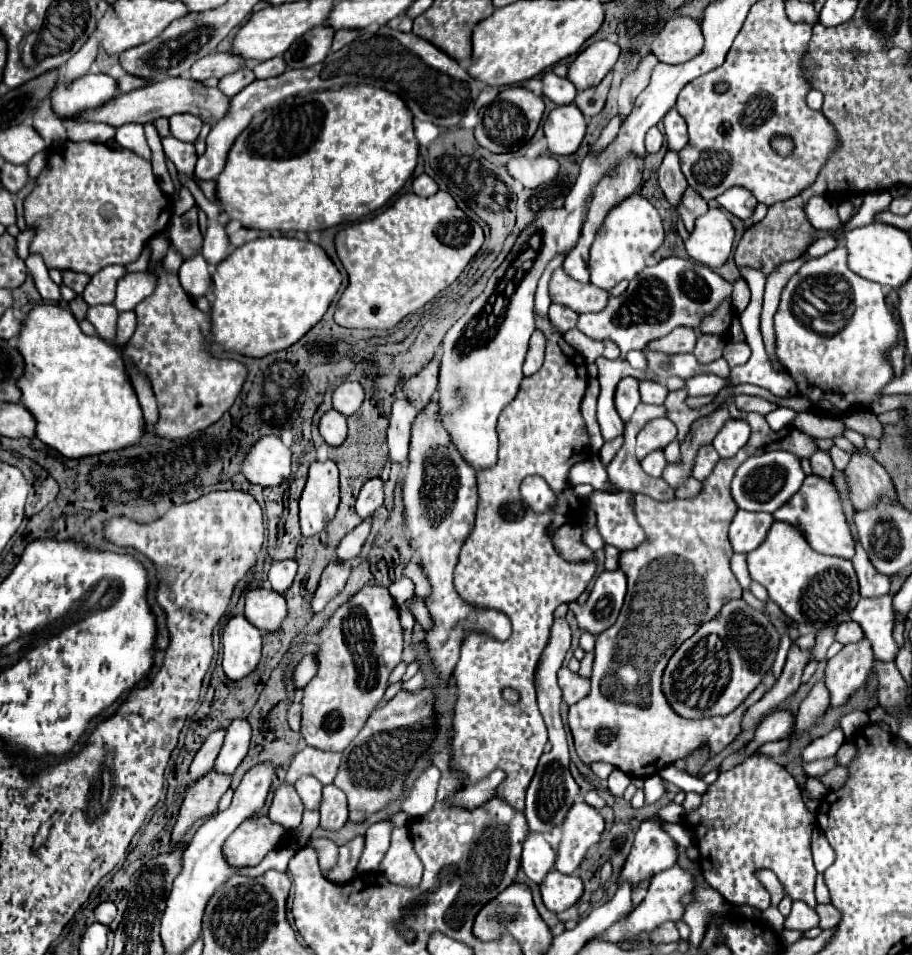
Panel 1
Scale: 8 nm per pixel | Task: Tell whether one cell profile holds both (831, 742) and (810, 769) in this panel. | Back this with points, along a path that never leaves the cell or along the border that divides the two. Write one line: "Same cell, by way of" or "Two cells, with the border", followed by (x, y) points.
Two cells, with the border (803, 762), (816, 761), (817, 759), (826, 759), (827, 757), (832, 757), (833, 755), (836, 755)

